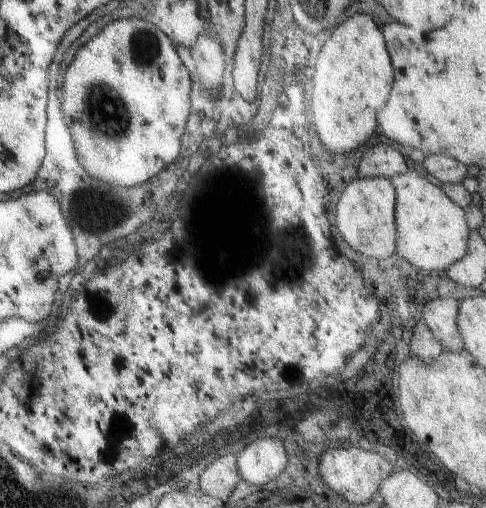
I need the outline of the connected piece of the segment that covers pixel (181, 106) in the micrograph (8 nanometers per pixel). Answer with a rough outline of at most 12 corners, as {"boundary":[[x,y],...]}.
{"boundary":[[115,20],[77,49],[77,164],[135,186],[175,160],[191,80],[169,38]]}

